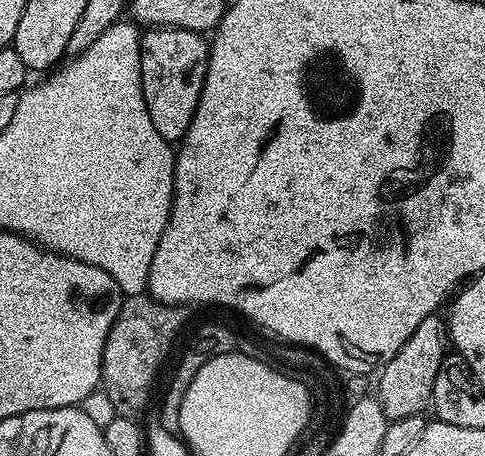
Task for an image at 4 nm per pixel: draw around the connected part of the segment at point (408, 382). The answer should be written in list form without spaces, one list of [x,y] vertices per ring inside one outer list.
[[[435,315],[424,319],[424,323],[420,323],[412,335],[408,335],[408,343],[404,343],[404,347],[400,347],[400,351],[396,351],[396,355],[392,355],[392,359],[381,366],[377,374],[376,399],[382,404],[384,415],[390,421],[419,416],[423,412],[422,408],[430,405],[436,371],[440,371],[440,363],[448,352],[448,325],[440,318],[441,316]]]

